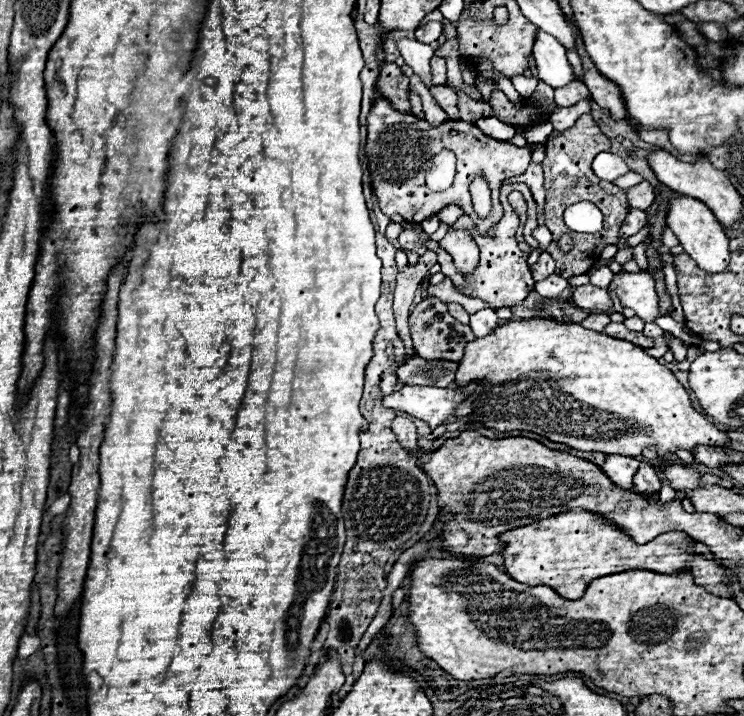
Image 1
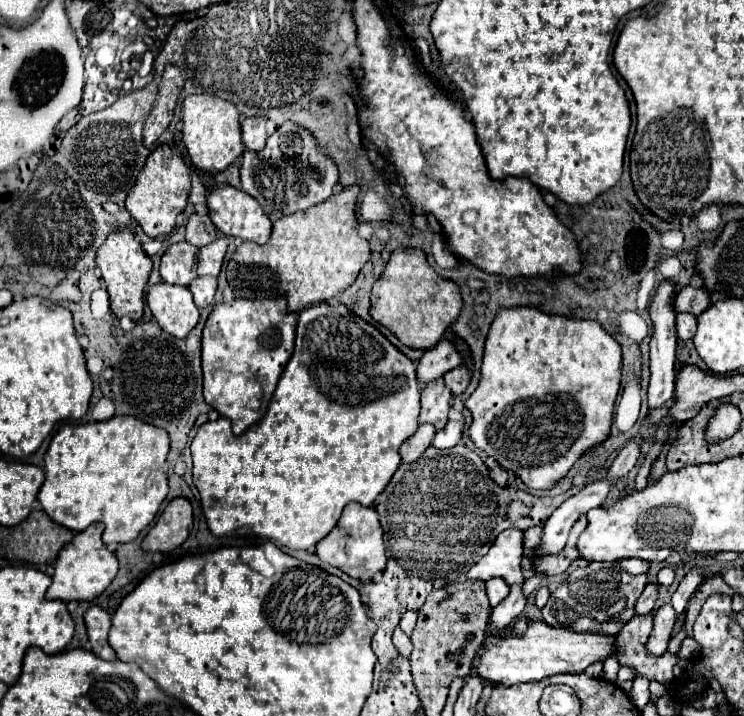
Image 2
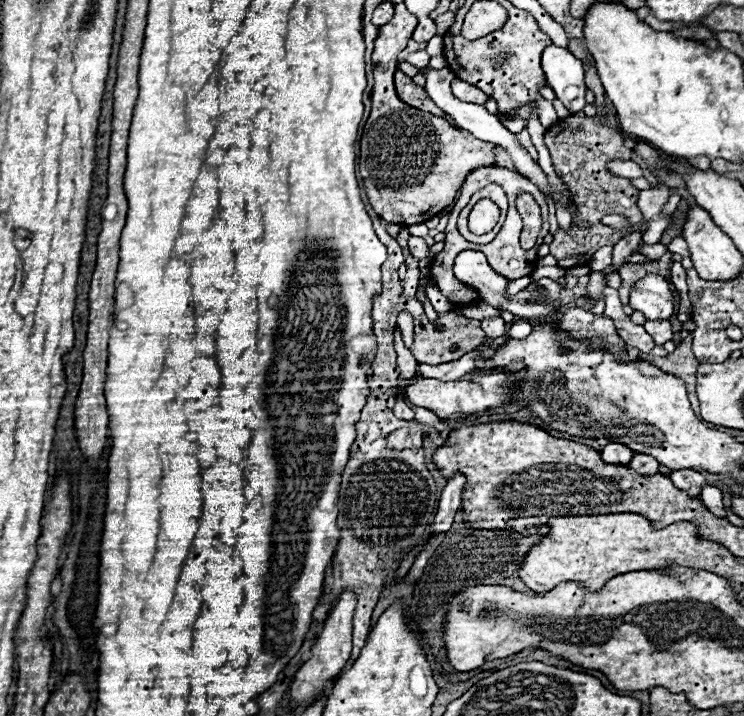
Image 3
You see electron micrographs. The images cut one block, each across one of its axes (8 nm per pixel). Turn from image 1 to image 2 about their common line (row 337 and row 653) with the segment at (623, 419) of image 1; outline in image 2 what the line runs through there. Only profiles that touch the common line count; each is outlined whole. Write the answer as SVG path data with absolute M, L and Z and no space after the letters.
M530 620L526 634L522 636L502 636L488 638L488 650L482 654L482 662L478 666L478 674L492 684L518 684L542 680L560 672L584 672L596 660L606 660L612 654L612 636L598 634L578 634L568 628L552 628L546 622Z

